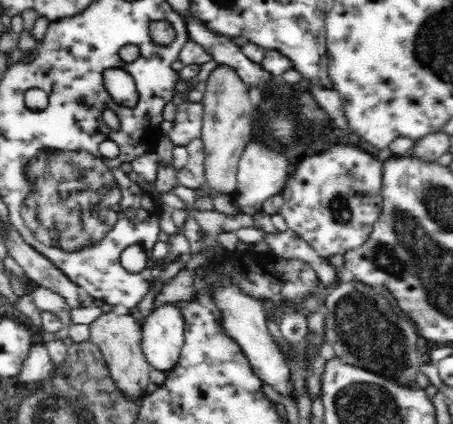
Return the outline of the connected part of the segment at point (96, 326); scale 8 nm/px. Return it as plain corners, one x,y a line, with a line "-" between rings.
111,312
111,314
103,314
101,318
97,318
95,322
90,324
90,333
90,340
99,347
104,362
107,362
115,386
118,386
123,394
139,399
140,408
142,398
148,394
146,390
151,383
149,373
152,370
141,348
142,325
137,324
137,320
131,316
119,316
119,312
115,314

